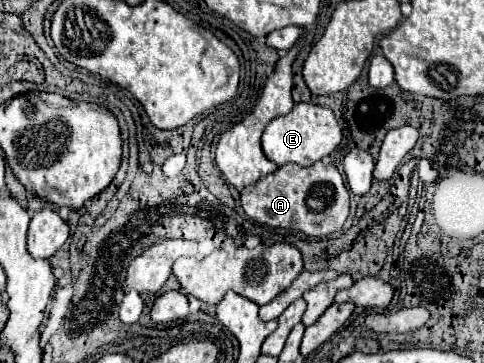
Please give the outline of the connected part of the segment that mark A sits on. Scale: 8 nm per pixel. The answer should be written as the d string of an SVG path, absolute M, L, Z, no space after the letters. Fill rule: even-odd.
M315 162L307 168L299 164L287 164L275 170L275 174L269 174L267 178L261 178L257 184L247 186L241 192L241 206L245 214L259 222L267 224L271 228L291 228L297 232L303 232L307 236L331 236L333 232L339 232L349 216L349 190L345 188L345 182L339 174L339 170L333 164Z

